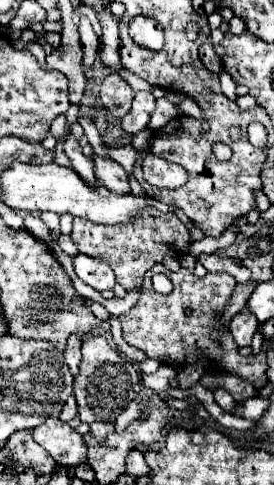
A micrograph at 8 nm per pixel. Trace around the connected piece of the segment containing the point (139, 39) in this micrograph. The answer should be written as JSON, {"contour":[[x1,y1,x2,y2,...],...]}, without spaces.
{"contour":[[136,16,129,25,129,34,133,40,148,49,162,49,164,45,164,31,162,27,152,21,150,17]]}

